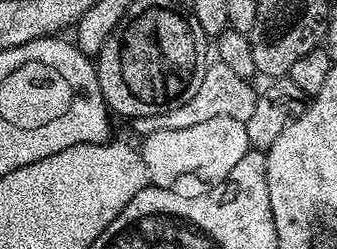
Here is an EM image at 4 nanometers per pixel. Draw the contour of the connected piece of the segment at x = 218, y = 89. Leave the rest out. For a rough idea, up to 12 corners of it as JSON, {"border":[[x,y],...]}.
{"border":[[222,61],[207,65],[200,89],[164,114],[137,116],[145,138],[216,117],[246,123],[257,91]]}

